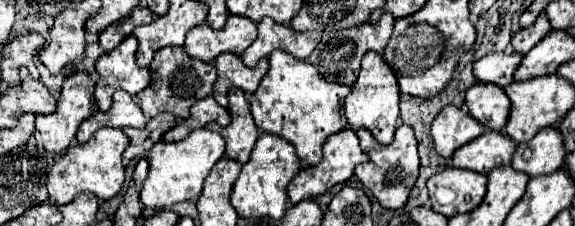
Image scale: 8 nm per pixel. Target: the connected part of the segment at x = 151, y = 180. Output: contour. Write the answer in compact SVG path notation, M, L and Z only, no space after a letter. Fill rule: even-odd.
M195 129L189 137L177 143L159 141L151 153L147 153L149 175L141 187L141 203L151 209L163 209L181 201L197 201L203 183L211 171L211 167L223 157L225 141L221 133L209 129Z

